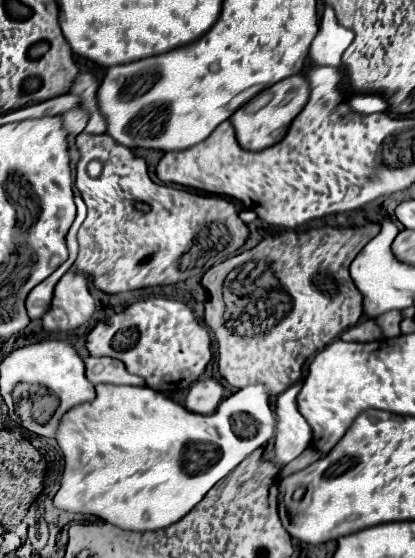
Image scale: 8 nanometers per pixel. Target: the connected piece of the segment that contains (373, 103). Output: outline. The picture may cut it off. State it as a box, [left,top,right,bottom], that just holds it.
[348,94,388,114]

